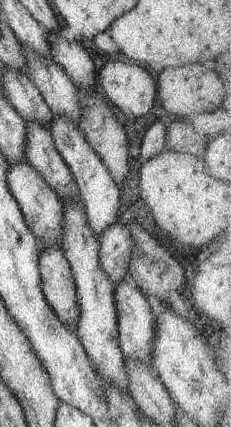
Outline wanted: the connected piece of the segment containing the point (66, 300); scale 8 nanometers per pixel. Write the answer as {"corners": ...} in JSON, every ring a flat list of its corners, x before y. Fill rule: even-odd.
{"corners":[[60,247,40,250,38,259,42,291,57,319,74,332,79,321,76,287,69,262]]}

